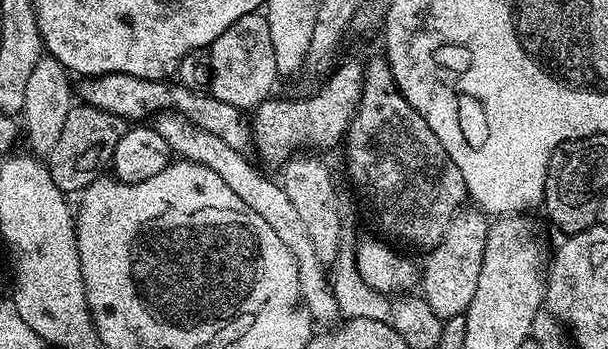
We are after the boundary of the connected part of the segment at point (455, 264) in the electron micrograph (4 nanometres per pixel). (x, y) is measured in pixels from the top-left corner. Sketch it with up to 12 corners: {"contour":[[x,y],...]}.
{"contour":[[472,206],[427,253],[420,290],[440,319],[474,298],[489,217]]}

